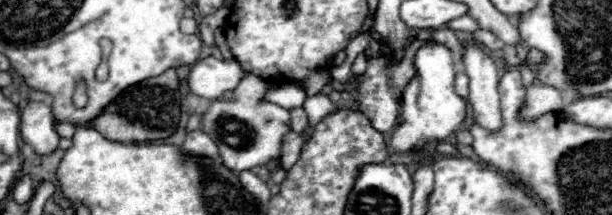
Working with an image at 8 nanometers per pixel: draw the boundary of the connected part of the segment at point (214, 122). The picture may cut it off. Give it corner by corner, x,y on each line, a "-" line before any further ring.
245,74
245,78
239,82
233,102
227,100
215,100
209,104
207,112
203,114
201,130
205,130
213,140
217,140
223,164
229,170
243,172
251,170
255,166
263,166
271,160
277,160
281,156
281,144
285,134
291,130
289,122
289,110
265,102
263,96
267,91
267,86
263,78

